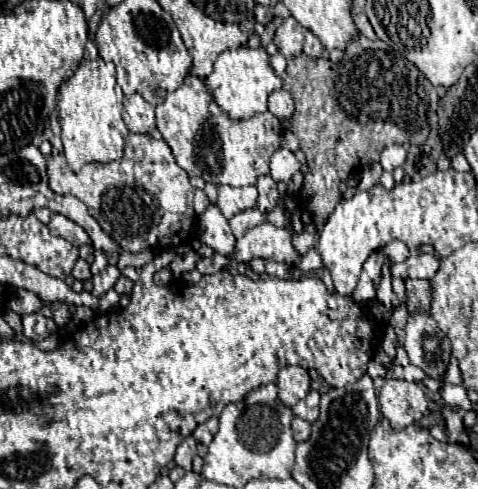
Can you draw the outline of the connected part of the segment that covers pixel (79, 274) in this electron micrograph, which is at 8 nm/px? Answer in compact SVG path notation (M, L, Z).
M78 259L76 265L74 265L74 269L72 269L72 275L74 275L76 279L80 279L80 281L90 279L90 277L92 277L92 273L90 273L90 265L88 265L84 259Z

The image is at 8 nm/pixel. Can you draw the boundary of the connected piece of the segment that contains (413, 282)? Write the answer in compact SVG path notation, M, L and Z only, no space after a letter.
M408 279L406 281L406 293L408 293L406 307L408 307L410 313L416 313L416 311L428 313L430 299L432 299L430 281L424 281L424 279Z

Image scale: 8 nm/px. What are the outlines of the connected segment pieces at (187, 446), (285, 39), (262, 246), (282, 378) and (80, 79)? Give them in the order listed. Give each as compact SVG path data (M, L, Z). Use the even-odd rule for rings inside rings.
M190 435L190 437L186 437L180 445L178 445L178 449L176 449L176 457L174 457L174 463L178 465L178 467L182 467L182 469L186 469L186 471L190 471L192 469L192 459L196 457L196 439Z
M294 17L284 19L282 25L276 29L274 43L276 43L278 51L280 51L284 57L298 55L298 53L302 51L302 41L304 41L304 29L296 23Z
M262 223L250 229L244 237L236 239L234 253L228 255L230 261L238 261L238 263L248 263L254 257L284 261L290 265L296 265L300 261L300 255L292 247L288 229L280 229L270 223Z
M284 367L278 373L276 379L278 385L278 399L288 405L294 407L302 397L308 395L310 391L310 375L304 367Z
M84 59L72 77L68 77L58 91L58 121L62 127L62 143L64 143L64 157L72 171L78 171L86 163L110 163L122 157L124 143L128 137L128 129L122 121L122 101L116 95L116 79L114 79L114 63L104 63L102 59L88 61Z

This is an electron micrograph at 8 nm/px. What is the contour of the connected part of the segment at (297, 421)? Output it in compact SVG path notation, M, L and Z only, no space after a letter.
M294 417L292 431L294 431L296 441L306 441L310 437L310 429L312 429L312 425L308 421L302 421L300 417Z

